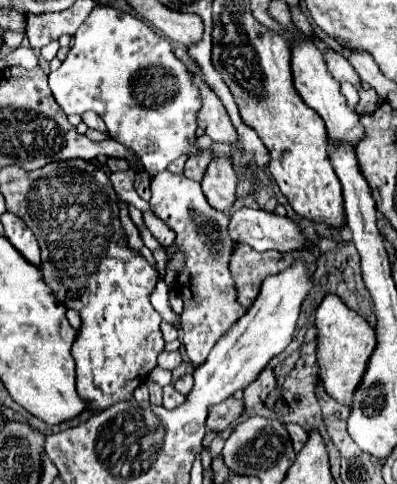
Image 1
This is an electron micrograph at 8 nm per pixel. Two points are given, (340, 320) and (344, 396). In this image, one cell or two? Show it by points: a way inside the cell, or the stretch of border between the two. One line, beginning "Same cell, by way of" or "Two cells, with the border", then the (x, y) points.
Same cell, by way of (346, 339), (350, 351), (339, 390)

